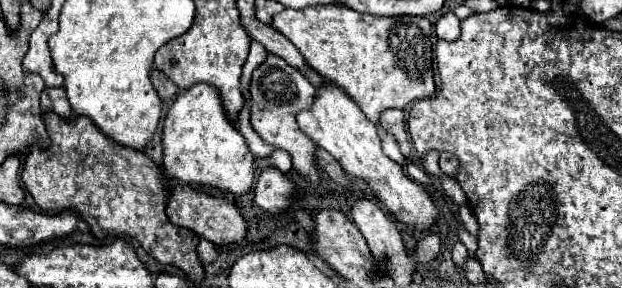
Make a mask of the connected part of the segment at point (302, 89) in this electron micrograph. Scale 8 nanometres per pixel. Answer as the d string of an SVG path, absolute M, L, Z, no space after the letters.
M267 53L267 59L253 71L253 79L251 79L251 125L253 125L253 129L259 133L259 137L265 143L269 143L273 147L279 147L279 149L285 149L291 155L293 169L299 175L309 177L311 183L317 183L319 175L317 175L317 165L315 165L315 143L311 139L307 139L307 135L299 129L299 125L295 121L295 115L303 107L311 105L313 95L315 95L315 85L299 69L291 67L287 61L283 61L281 57L277 57L273 53Z

